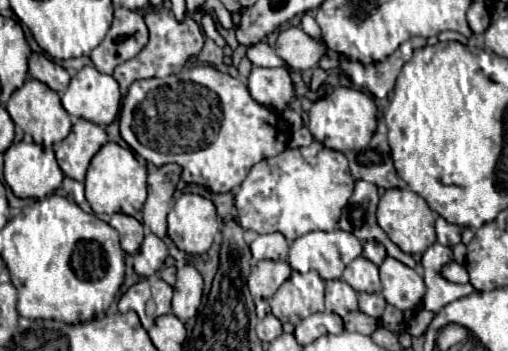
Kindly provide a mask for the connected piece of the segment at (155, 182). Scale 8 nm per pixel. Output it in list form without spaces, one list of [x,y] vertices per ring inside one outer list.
[[[165,165],[157,167],[157,171],[153,171],[147,179],[149,197],[143,205],[143,225],[161,239],[167,237],[167,213],[179,173],[177,165]]]

